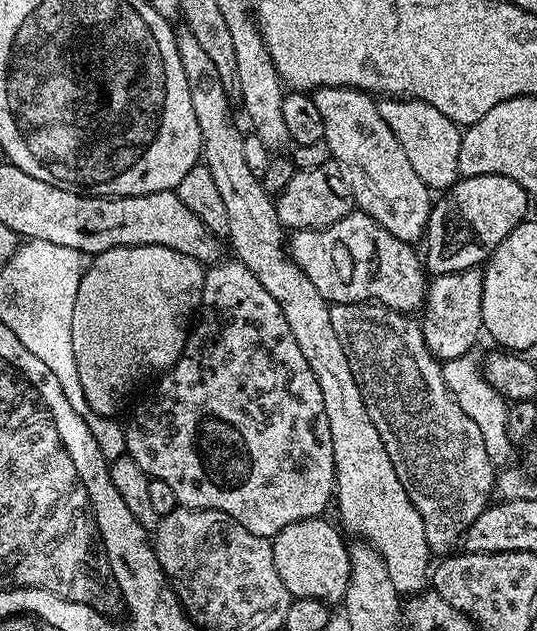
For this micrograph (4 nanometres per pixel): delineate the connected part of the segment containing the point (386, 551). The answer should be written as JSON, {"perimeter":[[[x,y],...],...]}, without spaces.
{"perimeter":[[[185,29],[177,32],[180,65],[184,65],[184,77],[188,77],[188,93],[192,93],[192,109],[196,112],[196,121],[202,134],[201,162],[212,173],[216,180],[216,190],[224,201],[228,213],[228,242],[234,246],[233,258],[252,269],[252,277],[268,289],[268,294],[280,305],[280,313],[284,313],[284,321],[288,321],[288,329],[292,329],[292,337],[296,337],[296,345],[300,345],[300,353],[308,361],[308,367],[316,377],[316,385],[320,385],[320,397],[324,401],[324,413],[328,413],[328,429],[332,429],[332,453],[334,454],[334,485],[336,488],[336,507],[338,503],[337,522],[343,532],[351,531],[354,537],[375,547],[388,569],[388,577],[392,577],[392,585],[396,585],[399,596],[409,597],[419,594],[427,586],[428,568],[431,566],[432,552],[428,545],[428,537],[424,533],[424,520],[416,513],[416,505],[404,493],[404,485],[400,485],[400,477],[396,477],[396,469],[392,469],[392,457],[388,457],[388,449],[384,449],[384,441],[380,441],[380,433],[376,433],[376,425],[372,425],[372,417],[368,417],[368,409],[364,405],[364,397],[360,393],[360,385],[356,385],[356,377],[352,373],[352,365],[348,365],[348,353],[340,345],[340,337],[336,337],[336,328],[332,326],[331,304],[304,277],[304,269],[296,265],[290,258],[289,250],[284,246],[284,228],[278,220],[278,208],[272,196],[262,188],[262,180],[248,169],[244,158],[244,135],[238,132],[238,127],[230,123],[231,96],[220,81],[220,73],[216,69],[216,61],[208,58],[200,41],[191,31]]]}

